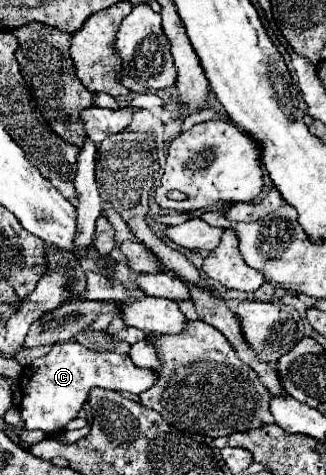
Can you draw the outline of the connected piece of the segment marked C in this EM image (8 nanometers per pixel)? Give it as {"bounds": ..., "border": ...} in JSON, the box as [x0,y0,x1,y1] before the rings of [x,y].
{"bounds":[19,339,161,434],"border":[[[147,339],[131,345],[129,355],[117,355],[111,351],[105,353],[89,351],[77,341],[53,345],[49,355],[35,359],[29,367],[23,369],[23,375],[19,379],[19,389],[23,393],[23,405],[19,407],[23,429],[41,430],[46,434],[60,433],[71,419],[77,417],[79,409],[87,401],[89,389],[103,387],[103,389],[115,389],[139,395],[141,391],[149,389],[149,385],[155,381],[153,371],[159,371],[159,367],[161,363],[157,359],[155,347],[151,347]]]}

